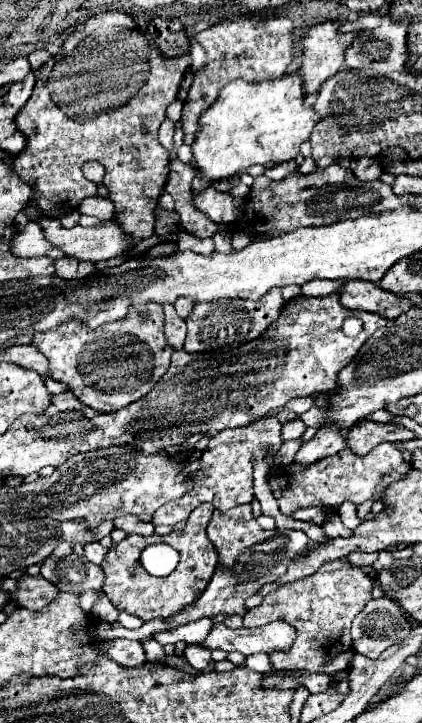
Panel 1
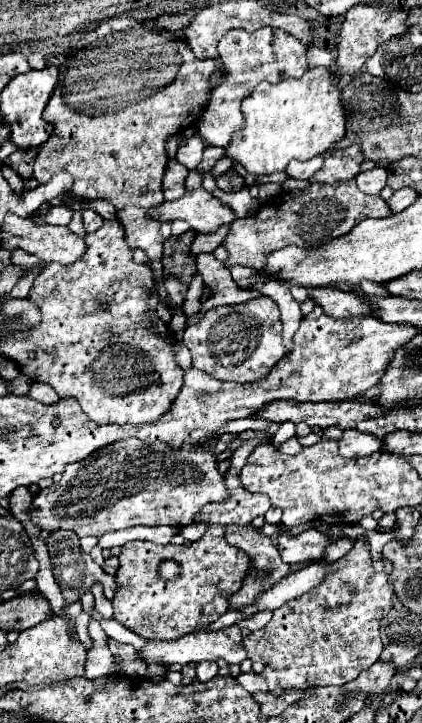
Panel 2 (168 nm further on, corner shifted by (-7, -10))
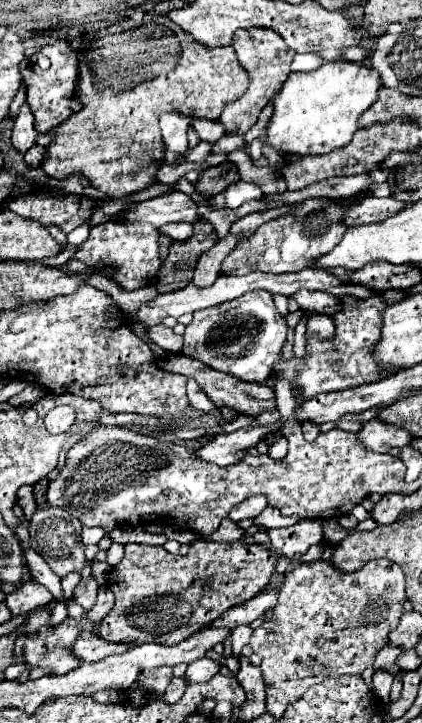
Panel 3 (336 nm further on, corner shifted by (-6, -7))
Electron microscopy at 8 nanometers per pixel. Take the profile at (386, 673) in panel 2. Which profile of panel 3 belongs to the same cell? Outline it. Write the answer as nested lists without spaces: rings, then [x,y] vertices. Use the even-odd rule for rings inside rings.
[[[386,645],[374,659],[374,669],[384,669],[384,671],[390,671],[396,663],[396,657],[400,655],[402,651],[398,651],[398,647],[390,647]]]

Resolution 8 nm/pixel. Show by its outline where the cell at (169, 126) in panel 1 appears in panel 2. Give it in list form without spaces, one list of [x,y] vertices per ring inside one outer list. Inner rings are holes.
[[[355,180],[335,182],[335,184],[311,184],[305,190],[291,190],[275,196],[265,202],[257,212],[249,214],[247,218],[239,218],[231,224],[231,230],[223,242],[229,250],[229,258],[225,266],[249,266],[253,270],[263,270],[263,262],[267,262],[267,254],[285,248],[285,246],[299,246],[299,248],[315,248],[331,242],[347,234],[353,226],[357,226],[365,218],[385,218],[391,210],[381,196],[363,194]]]

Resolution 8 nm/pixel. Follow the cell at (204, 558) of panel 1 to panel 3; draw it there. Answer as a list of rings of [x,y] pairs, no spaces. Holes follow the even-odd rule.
[[[194,541],[190,545],[188,555],[172,555],[164,547],[126,543],[126,553],[120,565],[112,567],[108,575],[108,587],[116,597],[114,609],[100,623],[100,637],[110,643],[162,643],[174,645],[182,639],[190,637],[194,631],[208,627],[214,619],[218,619],[224,611],[234,607],[236,603],[244,603],[244,599],[252,599],[262,587],[270,583],[270,575],[274,571],[274,553],[268,547],[260,547],[258,543],[214,543],[214,541]]]

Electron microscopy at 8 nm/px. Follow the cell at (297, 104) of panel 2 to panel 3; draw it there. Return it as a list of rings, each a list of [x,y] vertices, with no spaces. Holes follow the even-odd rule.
[[[344,59],[324,63],[312,73],[290,73],[282,89],[274,93],[274,97],[270,99],[274,113],[266,125],[264,143],[276,149],[278,153],[290,153],[290,155],[324,155],[336,147],[344,147],[346,143],[350,143],[352,135],[358,131],[360,113],[364,113],[376,101],[378,97],[376,91],[380,85],[382,83],[374,69],[368,69],[360,63],[350,63]]]

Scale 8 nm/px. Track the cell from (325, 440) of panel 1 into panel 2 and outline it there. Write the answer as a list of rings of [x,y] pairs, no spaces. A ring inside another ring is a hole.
[[[345,430],[343,438],[339,442],[341,442],[339,452],[343,458],[371,456],[373,452],[379,452],[385,448],[383,438],[375,438],[373,434],[365,434],[359,430]]]

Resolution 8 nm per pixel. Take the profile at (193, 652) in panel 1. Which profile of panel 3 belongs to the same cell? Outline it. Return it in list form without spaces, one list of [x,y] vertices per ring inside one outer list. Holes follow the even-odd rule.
[[[206,657],[206,659],[198,659],[198,663],[190,663],[188,671],[186,671],[186,681],[188,683],[206,683],[212,679],[212,675],[216,675],[220,671],[220,665]]]

